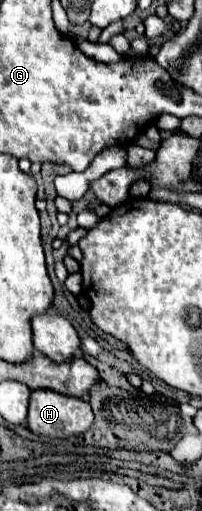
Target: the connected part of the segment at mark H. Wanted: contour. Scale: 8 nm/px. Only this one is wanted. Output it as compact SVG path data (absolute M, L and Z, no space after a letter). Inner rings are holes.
M35 389L29 401L27 427L37 435L69 437L85 433L93 411L85 397L71 397L51 389Z

